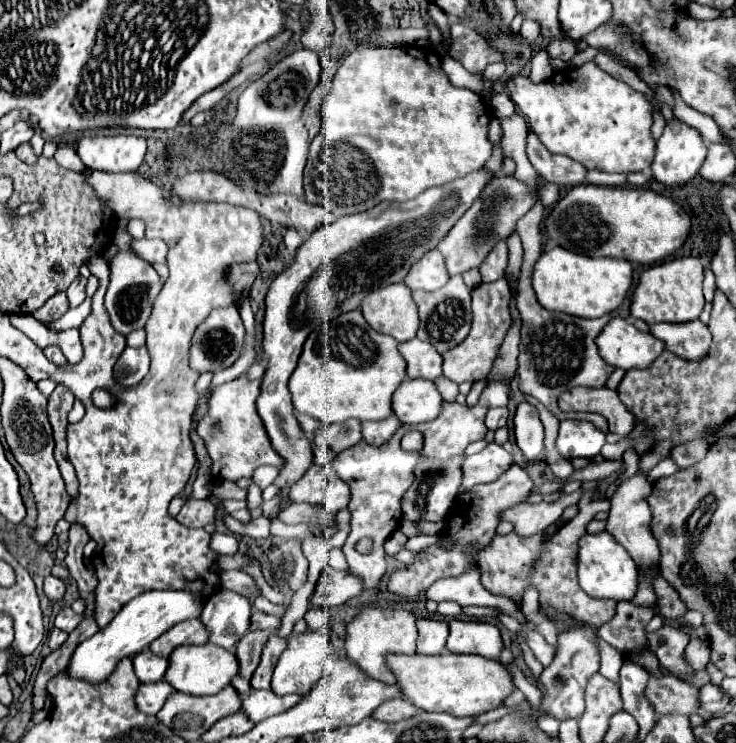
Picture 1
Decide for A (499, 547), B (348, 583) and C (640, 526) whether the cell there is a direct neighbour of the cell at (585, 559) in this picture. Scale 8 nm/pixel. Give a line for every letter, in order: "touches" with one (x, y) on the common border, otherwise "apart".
A: touches (577, 576)
B: apart
C: touches (630, 557)

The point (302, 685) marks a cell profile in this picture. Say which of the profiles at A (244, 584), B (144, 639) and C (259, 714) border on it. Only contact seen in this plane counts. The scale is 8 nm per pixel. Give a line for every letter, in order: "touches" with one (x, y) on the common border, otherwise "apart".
A: apart
B: apart
C: touches (286, 694)

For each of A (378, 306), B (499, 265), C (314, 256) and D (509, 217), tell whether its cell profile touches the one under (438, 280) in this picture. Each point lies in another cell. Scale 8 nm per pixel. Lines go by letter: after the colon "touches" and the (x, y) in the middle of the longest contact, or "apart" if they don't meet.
A: touches (407, 286)
B: apart
C: touches (415, 262)
D: touches (444, 261)

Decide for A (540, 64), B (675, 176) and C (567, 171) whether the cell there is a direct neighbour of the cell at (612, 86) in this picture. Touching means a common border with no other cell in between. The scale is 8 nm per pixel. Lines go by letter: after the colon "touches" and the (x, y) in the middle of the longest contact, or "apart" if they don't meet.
A: touches (540, 82)
B: touches (653, 157)
C: touches (556, 152)

